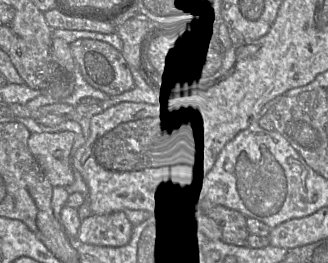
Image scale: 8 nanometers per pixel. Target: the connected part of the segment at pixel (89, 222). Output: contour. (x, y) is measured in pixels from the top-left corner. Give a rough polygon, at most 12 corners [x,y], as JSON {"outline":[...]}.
{"outline":[[124,211],[82,220],[85,244],[121,247],[133,227]]}

